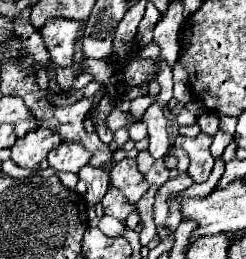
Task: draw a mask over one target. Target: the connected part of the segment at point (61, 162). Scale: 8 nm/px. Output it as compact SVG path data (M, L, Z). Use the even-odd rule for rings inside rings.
M62 141L62 145L58 145L56 149L52 149L48 153L50 167L54 167L58 171L78 173L78 169L88 165L90 159L92 159L92 153L76 141Z

